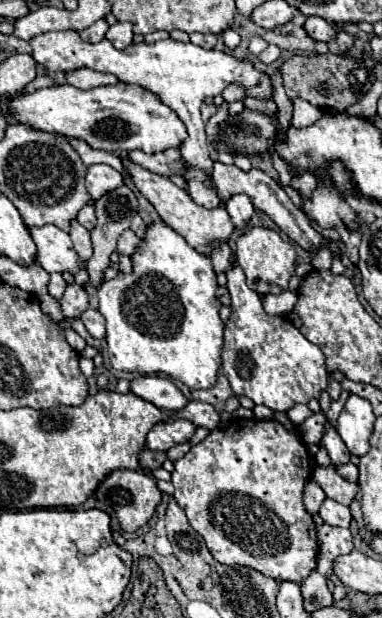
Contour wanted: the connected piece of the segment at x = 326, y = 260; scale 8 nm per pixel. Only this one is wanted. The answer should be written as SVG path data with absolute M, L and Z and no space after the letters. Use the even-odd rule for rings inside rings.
M321 248L316 255L314 255L311 264L317 271L329 270L335 258L329 249Z

